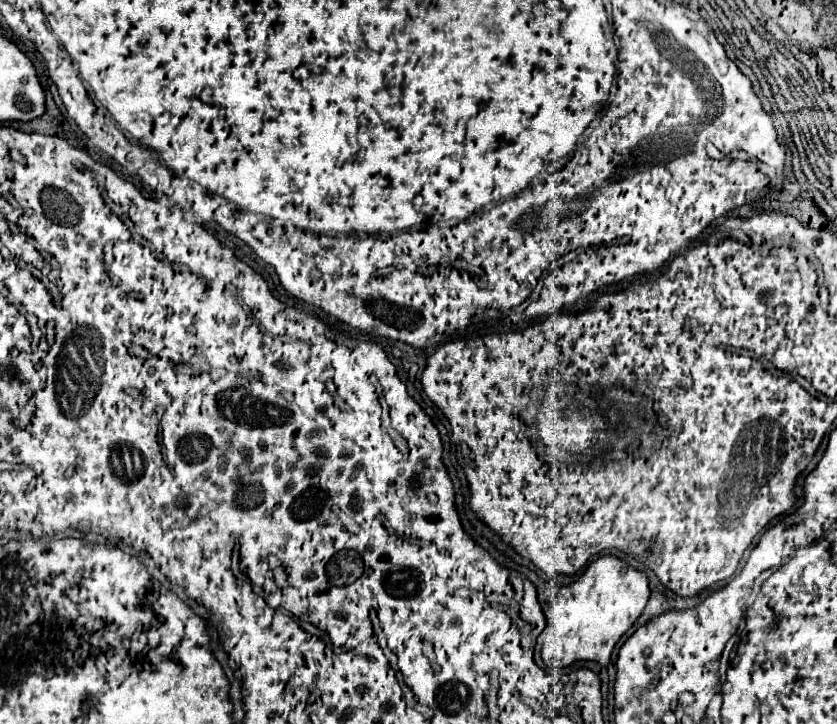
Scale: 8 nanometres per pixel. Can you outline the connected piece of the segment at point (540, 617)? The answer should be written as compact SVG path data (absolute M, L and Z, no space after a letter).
M524 580L524 600L522 600L522 616L532 622L536 628L534 628L534 638L538 636L538 630L544 630L546 626L546 616L544 616L544 610L536 598L536 588L530 580Z

